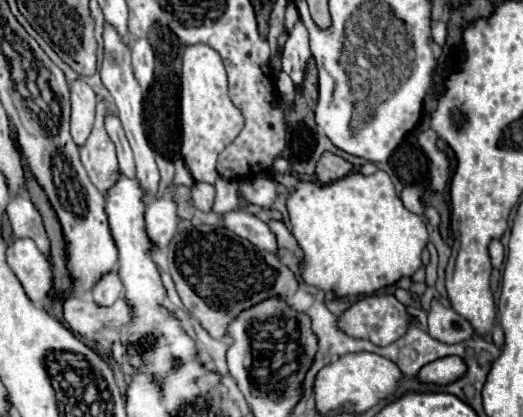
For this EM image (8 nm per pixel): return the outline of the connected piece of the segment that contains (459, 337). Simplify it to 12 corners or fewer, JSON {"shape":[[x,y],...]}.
{"shape":[[436,300],[428,312],[428,332],[444,344],[474,336],[466,318]]}

